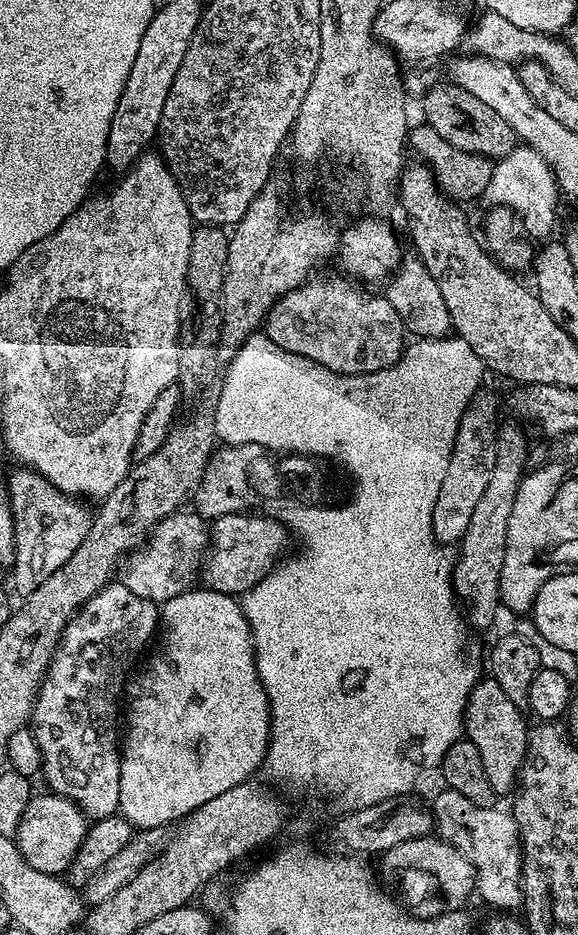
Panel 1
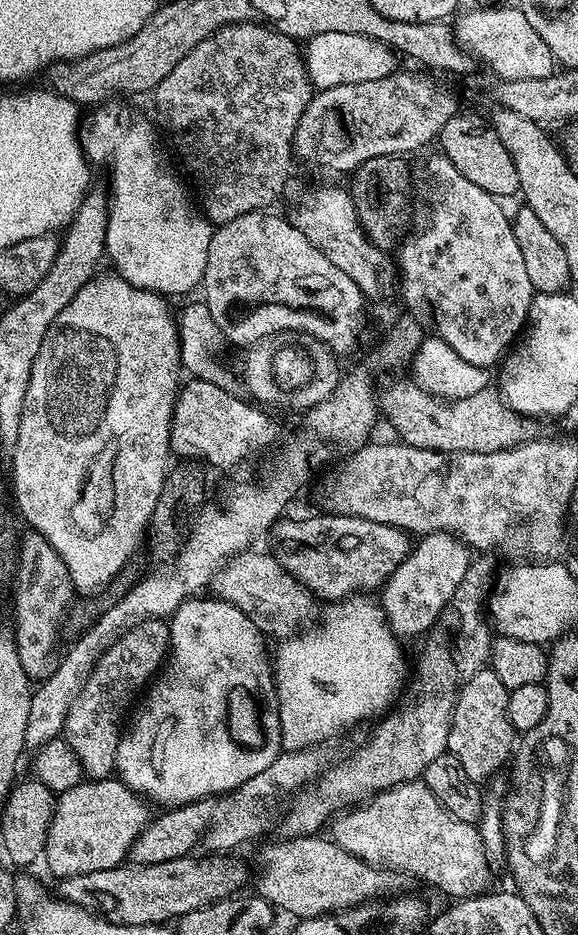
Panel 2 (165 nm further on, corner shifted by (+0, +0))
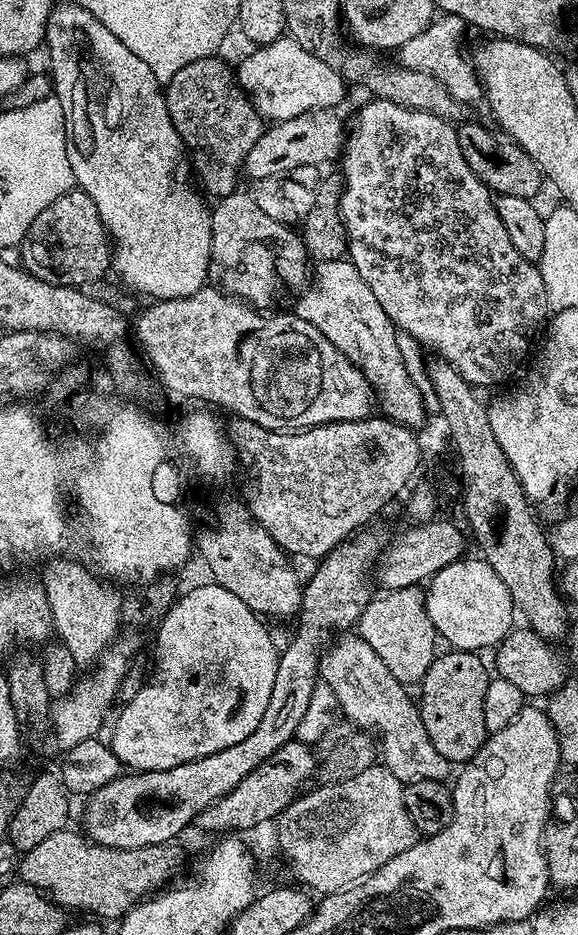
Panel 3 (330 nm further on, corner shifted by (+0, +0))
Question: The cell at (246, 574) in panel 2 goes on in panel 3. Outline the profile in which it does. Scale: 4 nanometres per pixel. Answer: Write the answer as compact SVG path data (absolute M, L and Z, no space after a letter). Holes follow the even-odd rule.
M346 632L339 635L321 653L319 677L323 683L331 686L337 707L350 724L366 732L373 732L372 730L378 729L382 733L382 746L380 742L381 761L401 783L409 784L424 780L441 781L448 778L446 776L452 770L452 766L448 763L448 760L442 758L430 741L425 724L421 722L417 703L413 699L410 700L407 687L394 678L390 668L386 666L382 658L379 658L378 654L375 653L374 648L359 633Z

